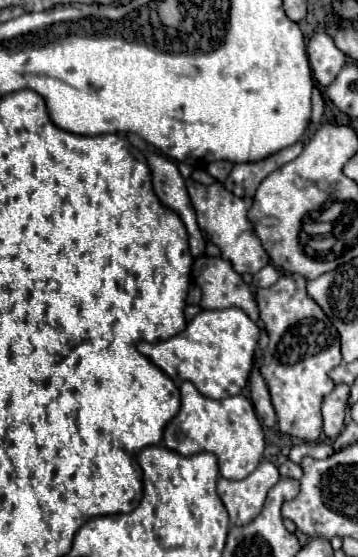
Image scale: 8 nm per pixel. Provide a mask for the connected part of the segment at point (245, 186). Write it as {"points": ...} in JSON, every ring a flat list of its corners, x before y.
{"points":[[297,142,293,146,287,146,259,162,245,162,245,164,235,164,233,170,229,172,227,180,223,182,227,186,227,190,231,190,235,196,241,198,251,198,259,186,259,182,263,178,267,178,267,174,275,172,279,166,291,162,293,158,297,158,303,150,303,144]]}

